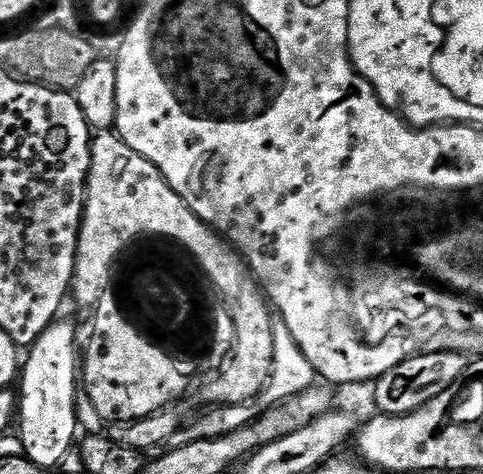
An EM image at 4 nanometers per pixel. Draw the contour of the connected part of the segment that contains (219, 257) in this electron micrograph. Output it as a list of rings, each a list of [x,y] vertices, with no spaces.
[[[107,130],[107,131],[97,131],[95,135],[92,137],[92,161],[90,162],[90,170],[88,171],[88,179],[86,181],[86,191],[84,194],[84,221],[80,223],[80,241],[78,242],[78,250],[76,251],[76,269],[74,270],[74,274],[72,275],[72,287],[70,289],[71,299],[76,299],[77,302],[84,308],[88,308],[88,310],[95,309],[96,304],[102,298],[102,294],[109,288],[109,283],[111,280],[111,274],[113,268],[115,266],[115,258],[116,255],[119,254],[119,251],[122,250],[127,243],[132,242],[134,239],[138,239],[141,237],[147,238],[163,238],[165,241],[171,242],[174,245],[179,245],[184,251],[187,252],[188,256],[191,257],[193,261],[198,265],[200,272],[207,277],[208,282],[212,285],[213,289],[219,293],[222,297],[225,304],[227,304],[229,311],[232,314],[234,330],[236,331],[236,340],[233,342],[232,352],[227,360],[227,362],[222,366],[221,370],[214,376],[206,387],[204,387],[200,393],[197,394],[196,397],[192,396],[193,394],[187,395],[183,400],[176,401],[172,406],[165,408],[161,412],[156,412],[154,415],[148,416],[146,419],[136,420],[131,422],[116,422],[113,423],[109,428],[111,428],[110,432],[108,432],[108,438],[114,441],[116,444],[120,444],[125,448],[132,448],[139,452],[147,452],[146,450],[150,448],[154,448],[156,446],[161,447],[165,445],[165,442],[170,436],[170,434],[174,434],[174,432],[178,431],[181,427],[185,425],[185,422],[188,419],[191,419],[196,413],[196,408],[200,405],[205,406],[227,406],[232,404],[243,403],[252,398],[258,398],[264,389],[267,387],[268,382],[271,378],[272,372],[272,359],[274,358],[274,334],[272,333],[272,315],[273,313],[270,311],[269,301],[266,299],[259,283],[254,279],[251,272],[248,270],[248,265],[244,263],[243,259],[238,255],[235,248],[229,246],[224,237],[220,235],[220,233],[216,232],[214,229],[209,228],[207,224],[198,219],[198,217],[192,213],[190,210],[190,206],[186,206],[186,202],[181,198],[175,190],[170,187],[164,181],[164,175],[160,173],[160,171],[154,167],[149,160],[146,158],[142,158],[135,152],[134,150],[130,150],[130,146],[126,146],[126,142],[120,139],[119,135],[115,131]]]

